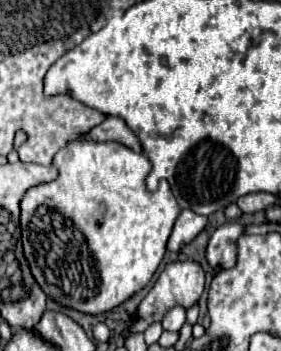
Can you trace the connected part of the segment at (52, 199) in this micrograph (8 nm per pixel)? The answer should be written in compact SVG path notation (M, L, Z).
M69 141L55 153L53 165L57 167L59 177L51 183L31 187L21 199L25 257L41 289L57 303L89 315L105 313L121 305L151 281L165 255L167 237L171 235L173 223L179 215L177 199L173 199L171 187L165 181L161 181L155 193L147 191L145 177L151 171L149 159L115 141Z

